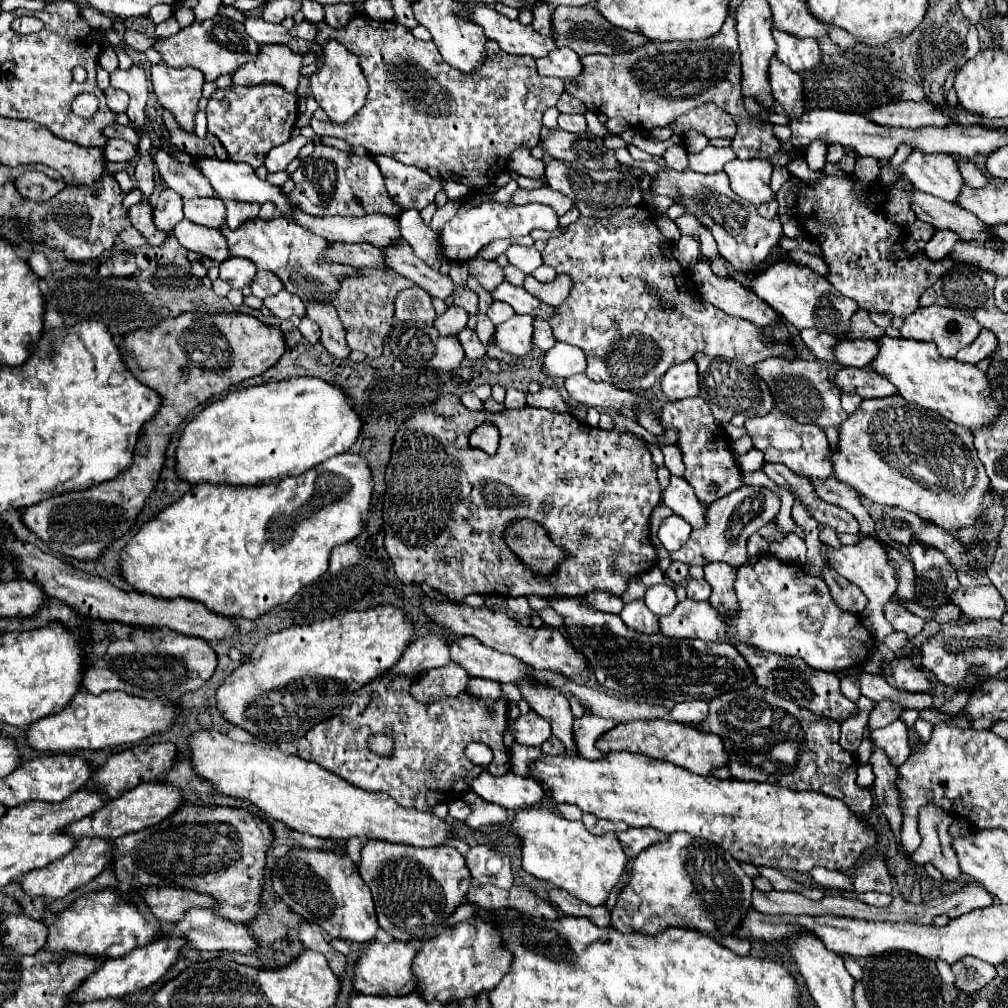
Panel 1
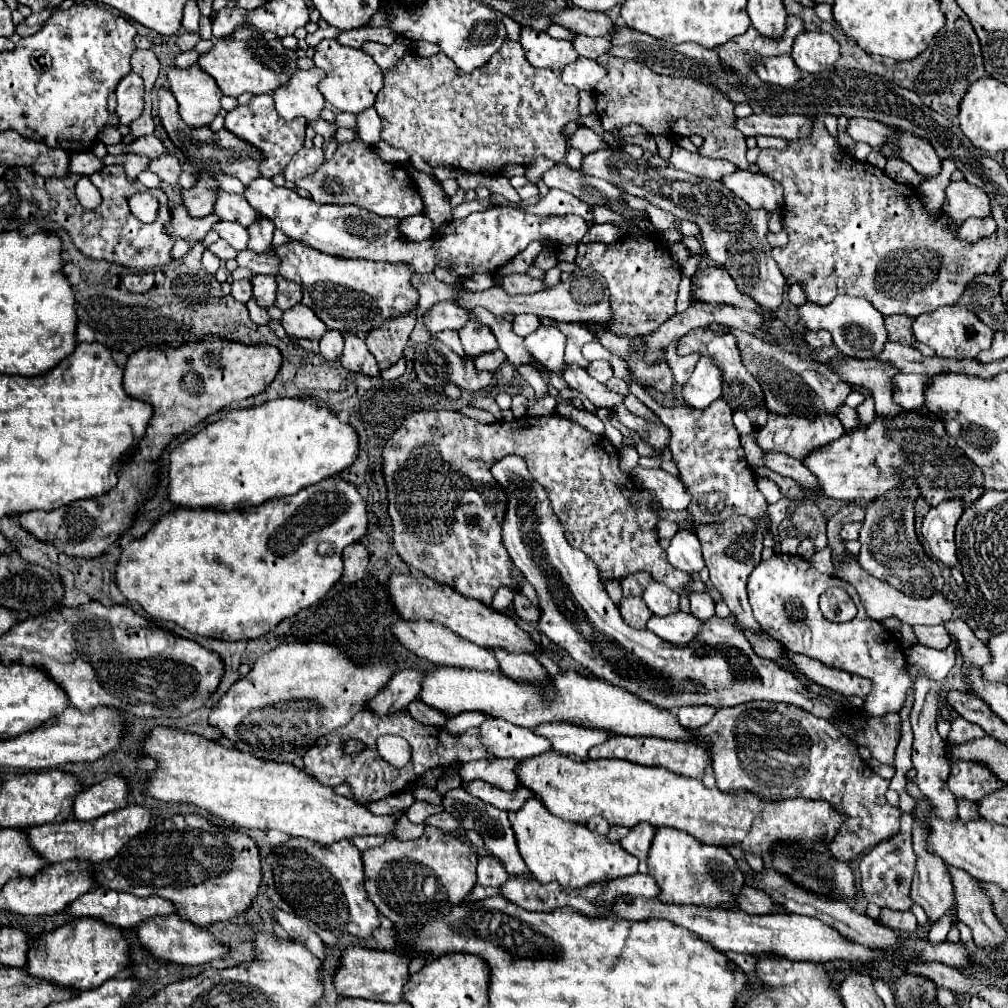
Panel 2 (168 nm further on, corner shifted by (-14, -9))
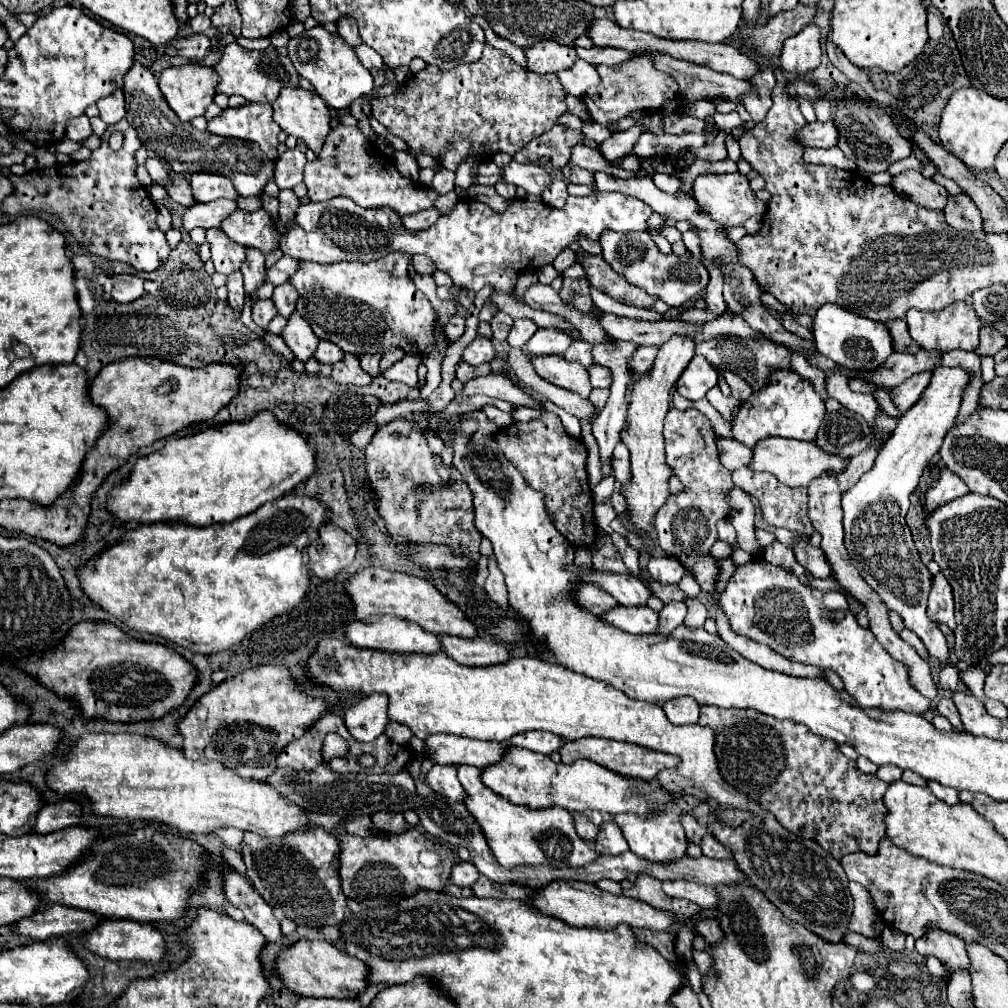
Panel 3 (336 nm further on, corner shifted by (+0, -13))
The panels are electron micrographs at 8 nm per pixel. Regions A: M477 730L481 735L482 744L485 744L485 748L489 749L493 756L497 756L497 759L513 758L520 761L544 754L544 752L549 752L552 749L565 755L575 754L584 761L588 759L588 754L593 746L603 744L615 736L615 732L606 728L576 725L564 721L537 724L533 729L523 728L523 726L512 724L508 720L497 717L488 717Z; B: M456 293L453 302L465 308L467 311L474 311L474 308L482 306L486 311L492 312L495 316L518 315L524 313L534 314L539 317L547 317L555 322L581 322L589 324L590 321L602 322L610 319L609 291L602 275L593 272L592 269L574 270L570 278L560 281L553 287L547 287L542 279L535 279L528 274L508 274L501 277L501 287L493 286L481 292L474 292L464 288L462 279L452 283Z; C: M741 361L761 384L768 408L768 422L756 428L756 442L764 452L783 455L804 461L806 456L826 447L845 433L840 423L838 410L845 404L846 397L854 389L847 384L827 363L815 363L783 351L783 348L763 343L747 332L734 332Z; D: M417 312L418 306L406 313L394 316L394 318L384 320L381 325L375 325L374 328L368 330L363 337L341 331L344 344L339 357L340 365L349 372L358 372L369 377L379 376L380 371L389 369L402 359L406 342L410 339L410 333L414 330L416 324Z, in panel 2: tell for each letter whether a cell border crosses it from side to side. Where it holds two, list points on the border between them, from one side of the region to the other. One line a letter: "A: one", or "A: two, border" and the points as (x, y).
A: two, border (532, 730), (543, 735), (553, 748)
B: two, border (500, 287), (510, 294), (531, 293), (547, 287)
C: two, border (769, 412), (784, 416), (795, 415), (806, 418), (816, 418), (825, 414), (836, 417)
D: two, border (363, 337), (367, 349), (381, 370)

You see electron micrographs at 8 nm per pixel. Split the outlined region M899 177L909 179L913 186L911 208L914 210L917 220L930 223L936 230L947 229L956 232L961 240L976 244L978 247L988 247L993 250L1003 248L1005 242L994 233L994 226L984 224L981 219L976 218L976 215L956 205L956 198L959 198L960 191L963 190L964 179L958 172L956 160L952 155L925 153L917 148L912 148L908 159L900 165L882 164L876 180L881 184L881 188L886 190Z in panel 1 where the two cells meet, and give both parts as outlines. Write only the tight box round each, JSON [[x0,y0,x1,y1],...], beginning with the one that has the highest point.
[[876,148,964,202],[912,188,1005,250]]

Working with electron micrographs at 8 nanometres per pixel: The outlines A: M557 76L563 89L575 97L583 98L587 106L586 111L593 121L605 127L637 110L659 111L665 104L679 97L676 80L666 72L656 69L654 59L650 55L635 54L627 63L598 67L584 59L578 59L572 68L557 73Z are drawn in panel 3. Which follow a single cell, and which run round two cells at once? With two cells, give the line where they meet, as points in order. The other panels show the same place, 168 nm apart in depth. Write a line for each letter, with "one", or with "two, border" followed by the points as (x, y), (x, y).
A: two, border (597, 67), (599, 81), (583, 97)

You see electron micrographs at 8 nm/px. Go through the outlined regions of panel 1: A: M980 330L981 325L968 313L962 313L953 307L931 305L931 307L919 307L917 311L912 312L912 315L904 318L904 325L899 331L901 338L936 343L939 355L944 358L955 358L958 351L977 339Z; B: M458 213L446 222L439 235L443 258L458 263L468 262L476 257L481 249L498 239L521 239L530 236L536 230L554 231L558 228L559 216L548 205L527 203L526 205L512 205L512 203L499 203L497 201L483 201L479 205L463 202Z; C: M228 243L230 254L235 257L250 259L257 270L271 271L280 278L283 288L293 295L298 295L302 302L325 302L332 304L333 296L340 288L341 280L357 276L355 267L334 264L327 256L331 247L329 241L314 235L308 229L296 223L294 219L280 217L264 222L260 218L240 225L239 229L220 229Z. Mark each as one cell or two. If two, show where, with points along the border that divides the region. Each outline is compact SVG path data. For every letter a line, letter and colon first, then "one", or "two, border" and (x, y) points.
A: one
B: one
C: one

